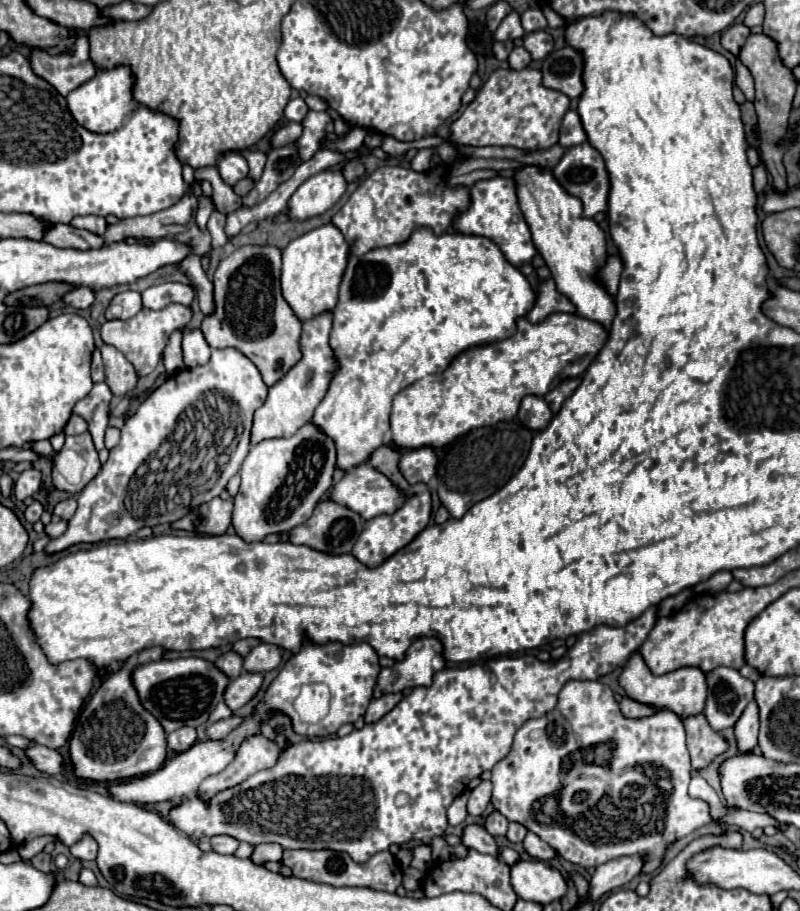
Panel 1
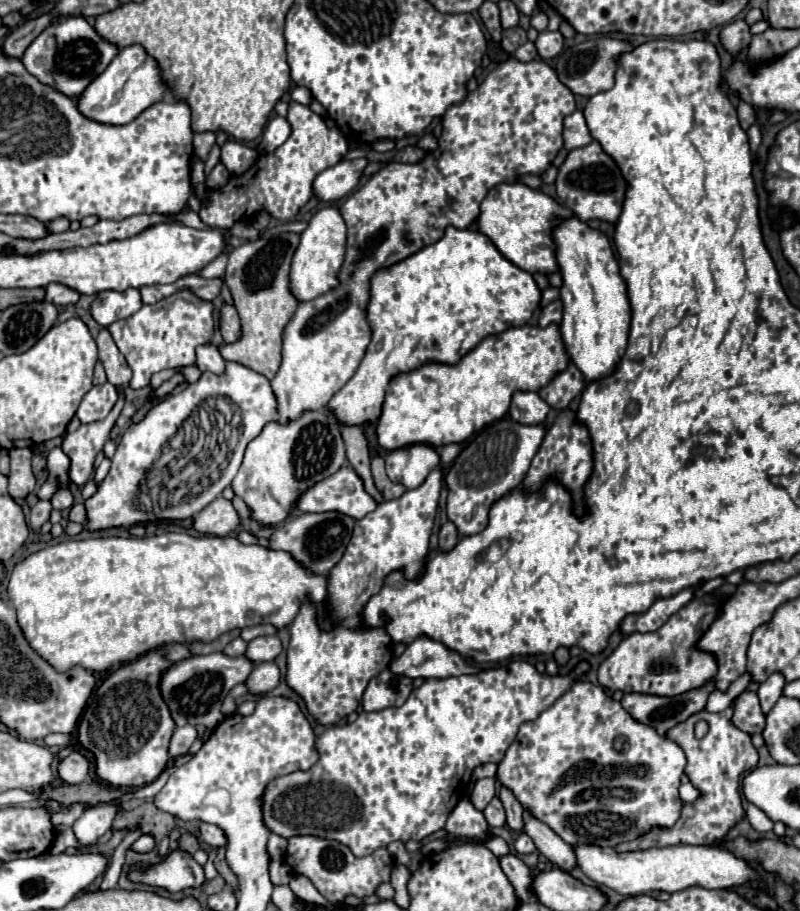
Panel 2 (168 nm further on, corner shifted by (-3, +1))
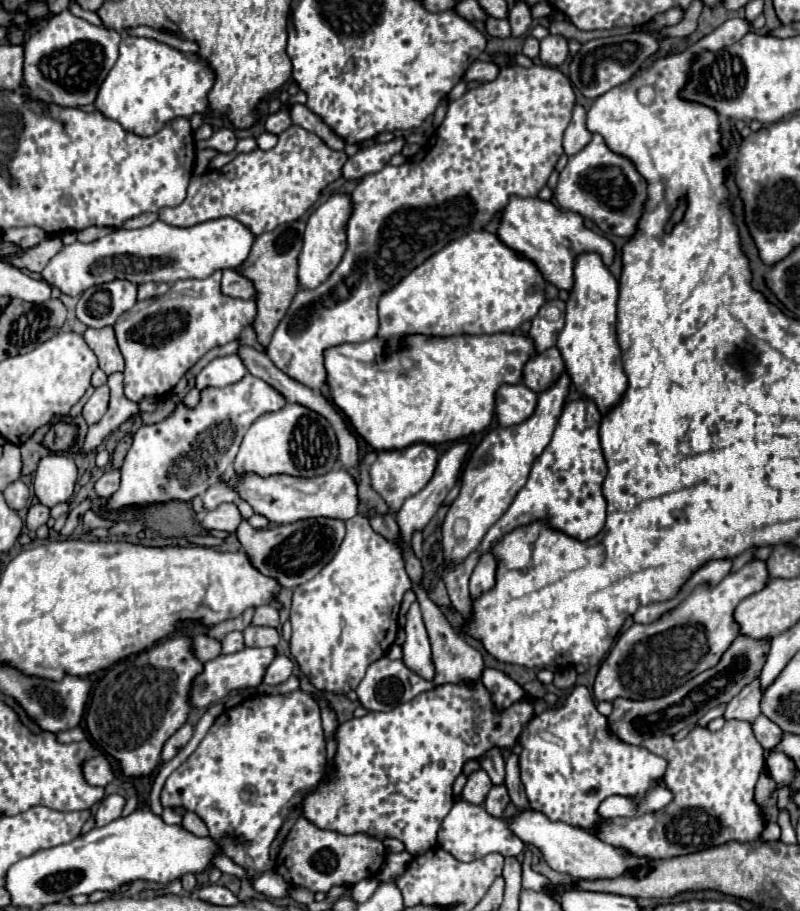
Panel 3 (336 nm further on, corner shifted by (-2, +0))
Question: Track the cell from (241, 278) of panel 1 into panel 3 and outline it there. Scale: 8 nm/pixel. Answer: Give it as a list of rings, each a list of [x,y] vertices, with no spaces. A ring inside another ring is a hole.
[[[297,220],[291,224],[283,224],[271,232],[265,232],[257,236],[251,254],[247,262],[237,270],[243,276],[247,276],[257,290],[257,318],[253,322],[253,328],[257,332],[257,338],[263,346],[269,344],[277,324],[285,316],[293,296],[299,292],[299,280],[297,280],[297,256],[303,246],[303,230],[305,222]]]

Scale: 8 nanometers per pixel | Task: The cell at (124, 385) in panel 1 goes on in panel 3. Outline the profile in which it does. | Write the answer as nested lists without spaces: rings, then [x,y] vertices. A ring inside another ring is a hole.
[[[105,326],[105,328],[87,328],[83,334],[87,346],[95,352],[97,360],[99,360],[99,368],[105,374],[113,374],[113,372],[123,372],[125,362],[123,356],[119,352],[119,346],[115,342],[115,334],[113,334],[113,326]]]

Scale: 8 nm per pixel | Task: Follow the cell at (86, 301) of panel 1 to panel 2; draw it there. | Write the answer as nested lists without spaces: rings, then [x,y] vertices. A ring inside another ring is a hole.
[[[50,283],[46,287],[46,301],[54,305],[74,305],[78,303],[78,299],[80,299],[80,293],[76,293],[74,289],[68,289],[66,285]]]

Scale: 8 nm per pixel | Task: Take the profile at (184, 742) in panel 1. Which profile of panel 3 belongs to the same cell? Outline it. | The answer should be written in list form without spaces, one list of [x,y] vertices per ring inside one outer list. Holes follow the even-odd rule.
[[[187,722],[187,724],[183,724],[183,726],[165,742],[163,752],[161,752],[161,760],[163,760],[163,762],[169,762],[169,760],[191,740],[191,736],[193,736],[193,726]]]

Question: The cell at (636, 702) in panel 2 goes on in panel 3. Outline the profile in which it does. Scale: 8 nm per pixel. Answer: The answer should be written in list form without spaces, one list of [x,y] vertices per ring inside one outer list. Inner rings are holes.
[[[737,638],[723,654],[723,658],[717,662],[717,666],[691,678],[671,694],[653,700],[625,700],[625,698],[613,700],[613,712],[607,718],[609,730],[621,742],[635,746],[653,736],[663,736],[663,734],[679,732],[683,728],[691,728],[711,708],[727,704],[731,698],[739,694],[739,690],[743,690],[743,686],[759,678],[763,670],[763,662],[767,660],[769,646],[771,642],[751,642],[751,638]]]

